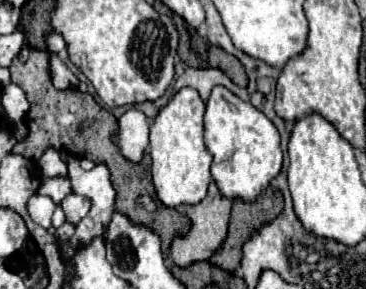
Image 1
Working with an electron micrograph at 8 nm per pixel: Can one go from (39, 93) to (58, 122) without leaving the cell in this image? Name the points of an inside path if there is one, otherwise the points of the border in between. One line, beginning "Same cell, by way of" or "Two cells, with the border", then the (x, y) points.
Same cell, by way of (52, 106)

